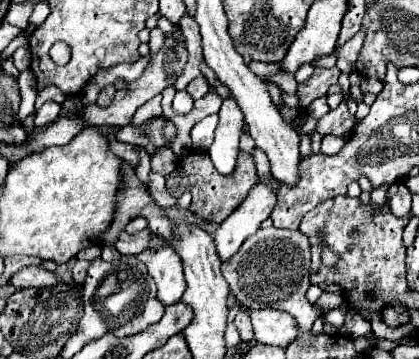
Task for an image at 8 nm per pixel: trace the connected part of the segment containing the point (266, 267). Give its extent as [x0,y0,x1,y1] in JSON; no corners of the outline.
[221,228,321,337]

